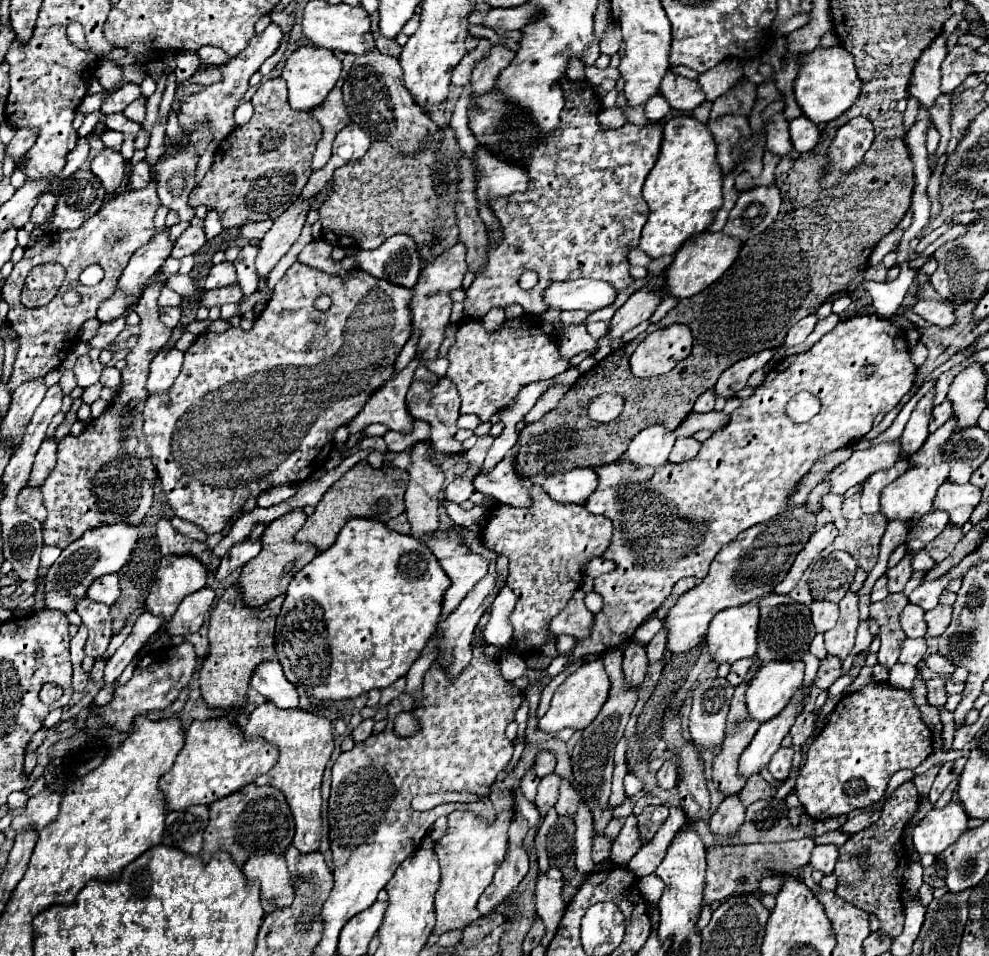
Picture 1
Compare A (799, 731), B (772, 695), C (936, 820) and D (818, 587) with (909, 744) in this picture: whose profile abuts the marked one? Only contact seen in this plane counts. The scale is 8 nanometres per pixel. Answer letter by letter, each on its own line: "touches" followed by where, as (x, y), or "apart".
A: touches (811, 739)
B: apart
C: apart
D: apart

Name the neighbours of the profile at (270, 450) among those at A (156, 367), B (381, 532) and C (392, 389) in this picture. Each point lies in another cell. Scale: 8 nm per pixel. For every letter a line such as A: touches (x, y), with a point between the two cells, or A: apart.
A: touches (173, 380)
B: apart
C: touches (368, 399)

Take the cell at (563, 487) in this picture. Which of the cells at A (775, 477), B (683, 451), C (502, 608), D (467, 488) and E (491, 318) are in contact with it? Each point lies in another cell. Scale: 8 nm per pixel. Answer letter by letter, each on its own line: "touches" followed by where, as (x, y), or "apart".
A: touches (595, 488)
B: apart
C: apart
D: apart
E: apart

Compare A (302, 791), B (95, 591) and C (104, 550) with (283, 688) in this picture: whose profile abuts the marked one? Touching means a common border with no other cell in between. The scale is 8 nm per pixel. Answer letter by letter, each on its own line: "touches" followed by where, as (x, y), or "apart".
A: touches (281, 707)
B: apart
C: apart

